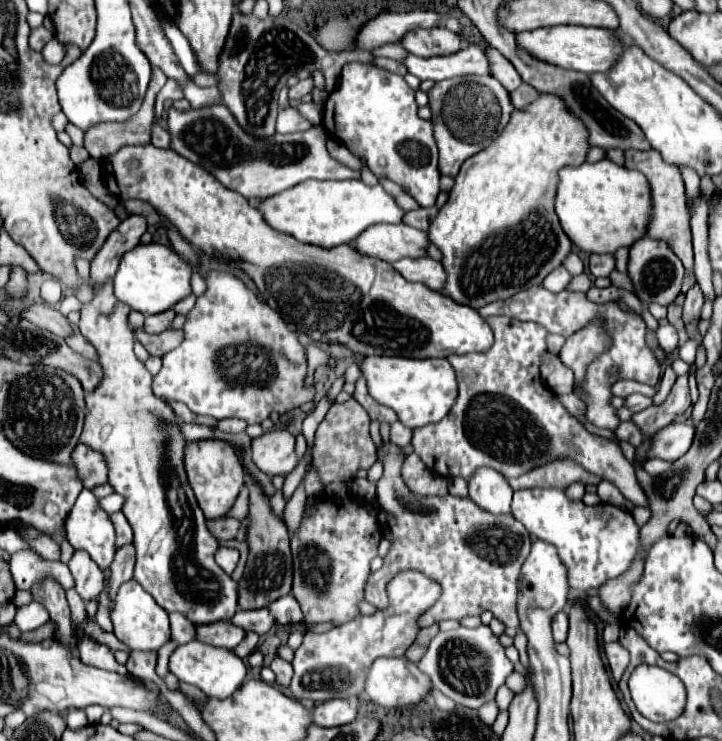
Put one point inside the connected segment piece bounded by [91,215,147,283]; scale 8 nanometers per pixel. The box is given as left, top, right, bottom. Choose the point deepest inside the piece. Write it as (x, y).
(126, 236)

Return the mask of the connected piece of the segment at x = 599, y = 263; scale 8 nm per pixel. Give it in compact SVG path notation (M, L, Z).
M591 255L589 269L593 275L609 275L615 269L615 257L613 255Z

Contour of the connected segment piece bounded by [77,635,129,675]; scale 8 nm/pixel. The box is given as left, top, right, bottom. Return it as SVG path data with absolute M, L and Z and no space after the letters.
M87 635L77 639L77 653L79 653L79 659L87 665L93 665L93 667L99 667L105 671L117 671L119 675L129 675L125 665L119 665L115 661L113 651L107 645L101 645Z

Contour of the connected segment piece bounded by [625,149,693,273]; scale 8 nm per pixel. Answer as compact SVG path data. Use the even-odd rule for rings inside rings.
M625 151L625 167L641 171L651 185L653 193L653 217L647 229L647 235L659 241L665 241L673 253L681 259L685 273L693 273L693 243L691 243L691 227L689 227L689 213L685 207L685 185L681 171L661 159L661 153L651 151Z

